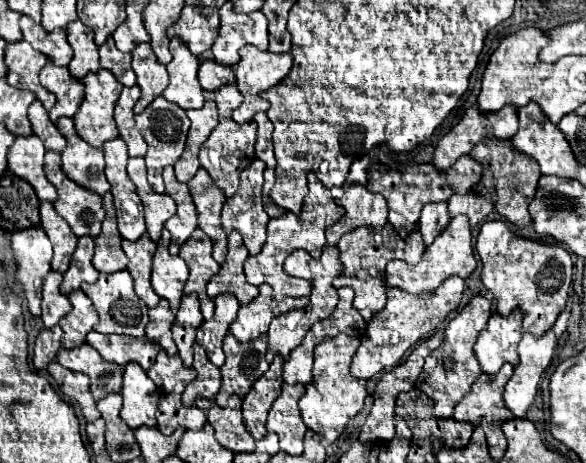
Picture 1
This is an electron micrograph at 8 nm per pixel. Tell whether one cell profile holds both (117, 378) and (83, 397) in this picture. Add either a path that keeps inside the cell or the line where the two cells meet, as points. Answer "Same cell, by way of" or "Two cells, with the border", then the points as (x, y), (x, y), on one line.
Two cells, with the border (56, 361), (61, 366), (73, 370), (73, 372), (82, 372), (89, 376), (90, 391), (96, 403)

